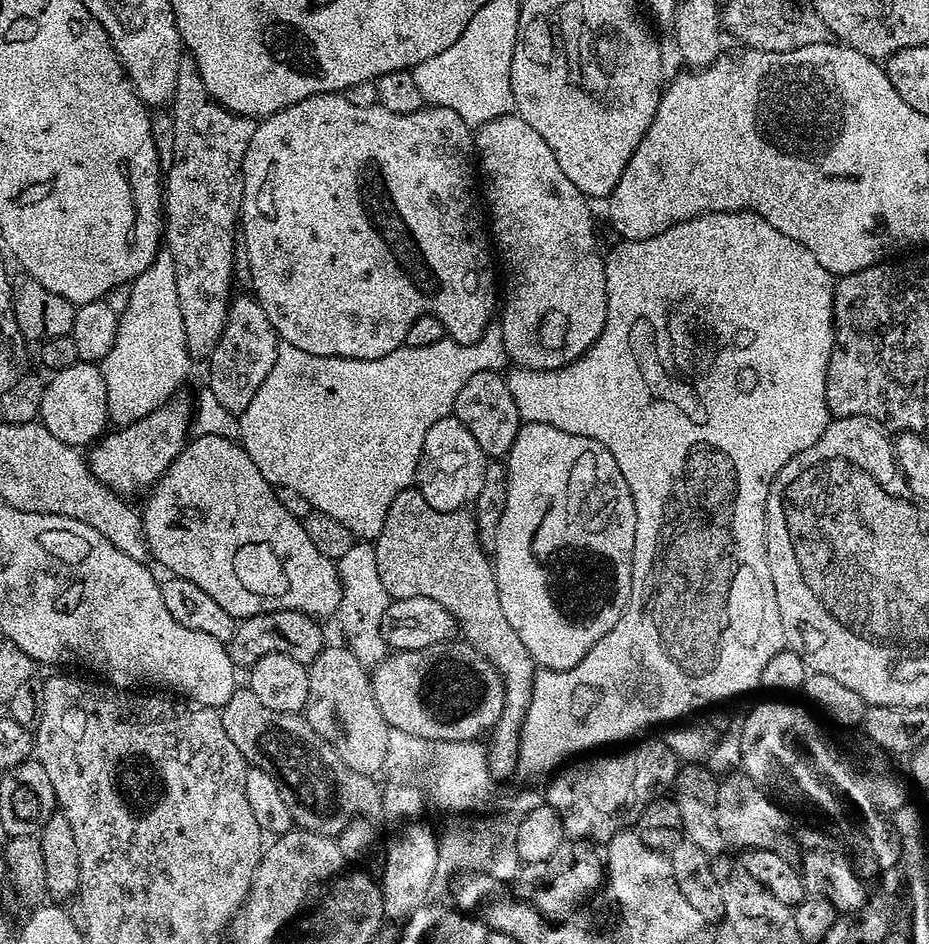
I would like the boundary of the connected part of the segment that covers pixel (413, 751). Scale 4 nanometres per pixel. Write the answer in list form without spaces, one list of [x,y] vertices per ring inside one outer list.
[[[391,729],[388,733],[388,760],[397,760],[404,768],[412,772],[421,772],[424,778],[423,787],[426,796],[445,812],[448,817],[444,820],[444,832],[439,833],[441,873],[456,874],[461,870],[471,870],[477,874],[487,874],[496,877],[500,882],[512,882],[516,879],[518,865],[518,822],[534,810],[542,802],[542,796],[532,788],[520,788],[511,792],[503,788],[503,783],[490,774],[488,769],[488,753],[485,745],[480,742],[461,742],[458,740],[427,740],[414,738],[414,734],[402,734],[402,730]]]

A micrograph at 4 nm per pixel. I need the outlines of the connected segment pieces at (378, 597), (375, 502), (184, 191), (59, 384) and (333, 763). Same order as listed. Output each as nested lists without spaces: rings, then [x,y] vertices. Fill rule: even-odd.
[[[354,546],[342,554],[340,560],[335,561],[336,571],[340,573],[340,585],[342,586],[342,598],[340,608],[336,611],[335,619],[340,620],[340,628],[344,631],[343,643],[365,666],[375,666],[389,655],[388,643],[382,638],[380,626],[382,624],[382,614],[386,614],[386,606],[390,602],[386,594],[386,586],[382,586],[382,578],[378,578],[378,562],[376,561],[376,549],[372,546]]]
[[[496,322],[489,324],[482,338],[473,344],[460,344],[454,339],[445,338],[434,342],[434,346],[418,346],[417,348],[401,346],[377,360],[351,360],[341,356],[306,354],[306,350],[298,350],[298,346],[280,342],[276,346],[274,370],[270,370],[270,374],[266,374],[266,382],[258,386],[258,394],[254,394],[254,402],[250,402],[250,406],[246,406],[246,410],[239,413],[238,440],[244,445],[246,454],[254,458],[254,466],[262,470],[262,478],[266,478],[266,482],[270,482],[276,488],[298,490],[298,494],[306,498],[309,509],[330,514],[330,518],[338,518],[338,522],[342,522],[342,526],[346,526],[346,530],[350,530],[353,537],[360,539],[361,536],[364,539],[361,541],[372,542],[382,530],[382,522],[386,522],[386,514],[394,498],[398,498],[402,490],[411,488],[416,483],[416,467],[422,454],[422,442],[426,442],[426,430],[430,430],[434,422],[453,415],[452,407],[458,398],[458,393],[462,391],[462,386],[466,386],[466,382],[470,382],[470,378],[474,378],[474,374],[500,372],[508,363],[506,342],[502,342],[502,330]]]
[[[180,57],[178,82],[174,82],[174,94],[170,101],[174,122],[174,162],[166,170],[162,184],[164,194],[163,243],[170,258],[174,258],[174,278],[178,278],[178,306],[182,310],[182,326],[186,330],[186,346],[189,361],[207,361],[214,354],[222,338],[222,330],[228,321],[228,306],[233,299],[232,267],[238,260],[238,225],[240,203],[244,197],[244,185],[240,171],[246,158],[246,146],[254,138],[257,121],[250,116],[240,116],[213,100],[198,74],[192,57]]]
[[[77,362],[69,368],[62,369],[55,373],[44,385],[44,393],[42,394],[41,408],[39,412],[39,423],[46,426],[46,430],[50,430],[50,434],[54,434],[54,438],[58,438],[62,442],[73,446],[91,446],[105,435],[106,429],[109,427],[108,403],[106,402],[106,382],[102,378],[99,367],[95,364],[85,364]]]
[[[247,686],[237,687],[230,702],[226,702],[224,707],[219,709],[219,713],[226,734],[230,734],[234,746],[242,750],[244,759],[249,765],[258,770],[266,770],[266,774],[274,778],[282,799],[290,809],[293,825],[297,829],[335,838],[350,821],[357,818],[376,818],[381,815],[384,806],[381,785],[376,785],[372,776],[358,774],[358,770],[350,770],[350,766],[346,766],[346,762],[338,758],[336,751],[308,725],[303,715],[270,710],[270,706],[265,706],[258,699],[258,694],[254,694]]]

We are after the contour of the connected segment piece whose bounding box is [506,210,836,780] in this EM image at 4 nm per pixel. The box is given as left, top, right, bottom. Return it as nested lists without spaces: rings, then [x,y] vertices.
[[[745,210],[707,212],[670,226],[670,230],[662,230],[662,234],[654,238],[621,239],[616,243],[620,244],[614,245],[604,256],[606,322],[602,326],[602,334],[598,334],[595,342],[579,358],[561,368],[539,372],[512,366],[506,372],[510,394],[523,423],[549,424],[558,430],[566,430],[566,434],[594,438],[602,442],[610,454],[614,454],[618,470],[622,470],[622,478],[626,478],[626,486],[630,486],[636,511],[632,589],[622,618],[618,618],[614,630],[610,630],[606,638],[594,642],[590,654],[586,654],[578,666],[570,670],[540,668],[536,673],[530,706],[526,710],[524,725],[520,727],[520,753],[516,759],[516,772],[524,780],[547,777],[565,762],[581,754],[607,749],[604,748],[607,744],[623,745],[635,741],[641,734],[651,733],[648,732],[651,728],[668,728],[668,745],[676,751],[681,761],[705,764],[717,774],[739,765],[742,720],[739,715],[736,717],[736,703],[760,688],[766,662],[786,648],[782,614],[778,614],[778,598],[774,594],[766,554],[766,502],[770,486],[782,466],[786,466],[786,462],[790,462],[790,458],[802,450],[814,446],[830,423],[826,406],[826,370],[834,339],[832,303],[836,285],[832,273],[818,263],[818,258],[814,258],[814,254],[810,254],[802,242],[786,238],[786,234],[774,230],[766,218]]]

